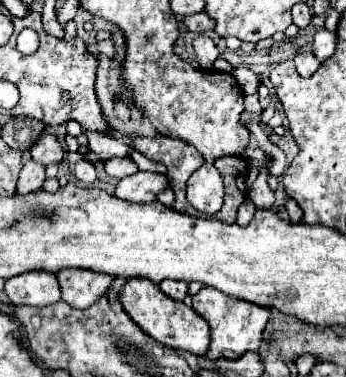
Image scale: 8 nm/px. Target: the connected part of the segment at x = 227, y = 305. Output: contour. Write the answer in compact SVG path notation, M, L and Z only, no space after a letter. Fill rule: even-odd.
M203 286L193 296L193 310L201 314L211 326L211 348L205 354L207 358L239 358L247 350L259 350L263 340L265 324L271 316L269 308L257 306L253 302L239 302L239 298L231 298L215 288Z

